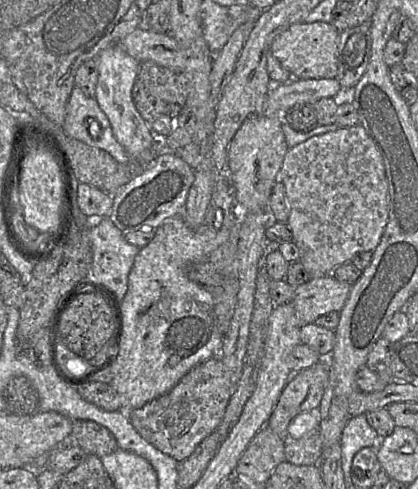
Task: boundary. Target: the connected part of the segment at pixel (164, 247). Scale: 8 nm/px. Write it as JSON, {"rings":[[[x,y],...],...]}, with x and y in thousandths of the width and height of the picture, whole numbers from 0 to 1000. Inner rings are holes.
{"rings":[[[502,421],[490,452],[486,454],[486,458],[471,466],[471,468],[457,468],[440,452],[438,442],[421,442],[414,444],[400,452],[395,452],[388,460],[383,460],[373,470],[371,470],[371,481],[366,485],[366,489],[342,507],[337,507],[330,515],[330,519],[325,521],[323,530],[321,530],[321,538],[318,544],[313,548],[313,554],[309,558],[306,564],[306,593],[294,609],[289,618],[289,640],[292,640],[292,650],[294,650],[294,673],[292,673],[292,681],[287,687],[287,701],[285,701],[285,722],[280,732],[266,740],[266,744],[258,748],[258,753],[266,751],[268,759],[270,759],[270,775],[268,779],[261,783],[261,787],[278,800],[278,804],[282,806],[282,810],[287,812],[287,822],[292,826],[292,838],[297,840],[313,840],[318,836],[328,836],[335,834],[340,830],[344,830],[349,824],[397,806],[400,802],[404,802],[431,777],[433,773],[445,767],[459,753],[464,753],[469,746],[512,730],[512,728],[522,728],[524,726],[524,716],[526,710],[531,706],[533,699],[533,683],[526,679],[524,675],[524,661],[519,656],[514,638],[512,638],[512,607],[505,601],[505,597],[500,597],[495,591],[476,585],[474,581],[459,577],[457,573],[450,571],[450,566],[443,560],[443,546],[452,536],[467,534],[467,532],[476,532],[476,530],[493,530],[500,521],[505,521],[514,511],[519,511],[529,501],[533,501],[538,495],[543,495],[555,481],[567,481],[567,489],[569,489],[569,479],[572,479],[572,427],[569,431],[531,431],[526,425],[519,423],[507,423]]]}

